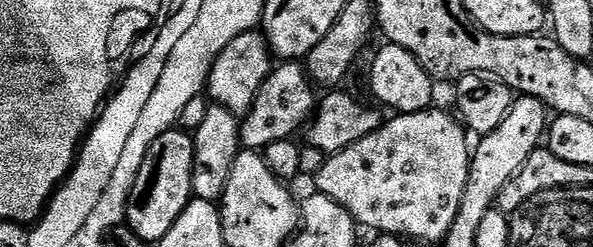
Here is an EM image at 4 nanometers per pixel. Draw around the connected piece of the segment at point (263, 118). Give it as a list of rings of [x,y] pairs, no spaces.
[[[284,60],[273,69],[262,84],[248,114],[240,124],[240,145],[246,150],[262,152],[274,140],[286,140],[307,127],[318,106],[318,94],[308,77],[307,69],[299,61]]]

